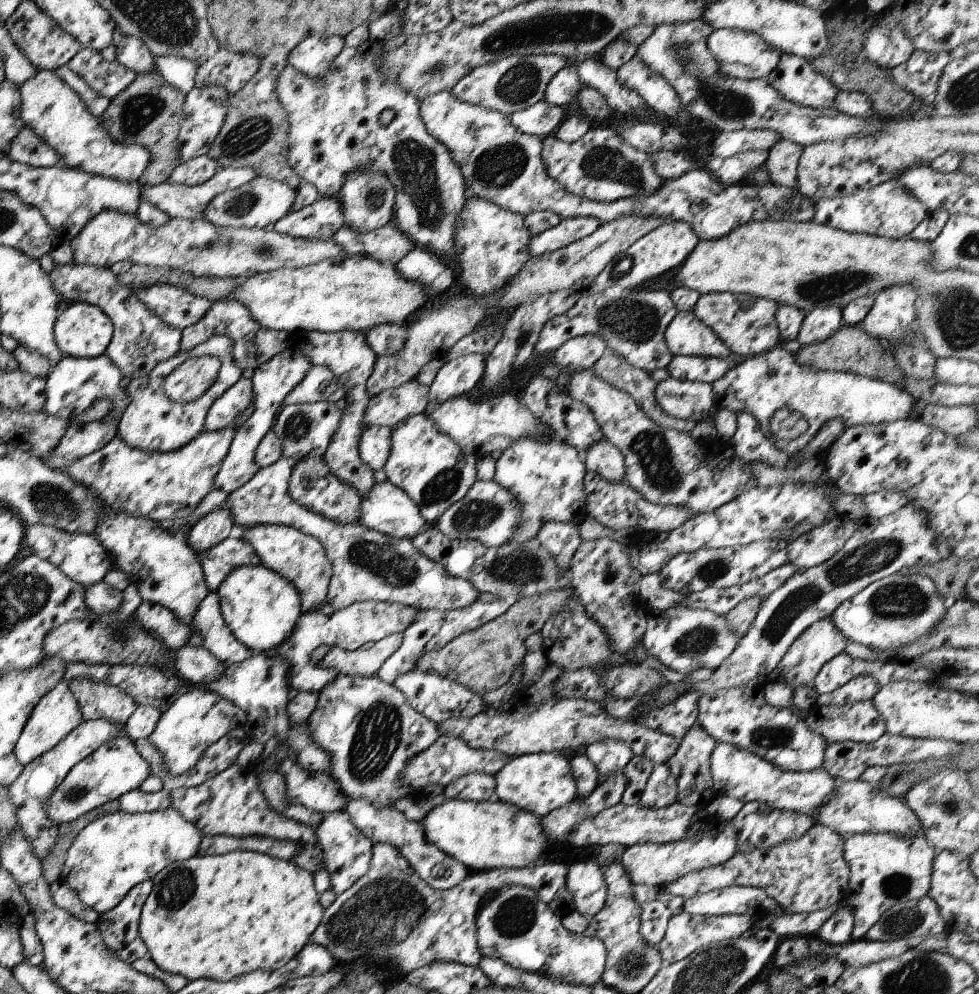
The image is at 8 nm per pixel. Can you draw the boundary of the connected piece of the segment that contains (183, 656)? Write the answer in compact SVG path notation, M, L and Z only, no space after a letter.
M186 644L175 651L177 675L194 685L206 685L223 675L226 665L204 647Z

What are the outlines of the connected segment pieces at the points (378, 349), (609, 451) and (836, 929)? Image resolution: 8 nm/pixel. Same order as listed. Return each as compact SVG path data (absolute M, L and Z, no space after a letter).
M386 323L371 328L365 333L365 337L377 358L391 357L404 348L405 340L408 338L408 327L406 323Z
M606 438L587 450L585 465L588 471L598 473L607 482L625 480L624 455Z
M848 906L838 907L816 931L818 939L831 945L846 944L852 940L854 917Z

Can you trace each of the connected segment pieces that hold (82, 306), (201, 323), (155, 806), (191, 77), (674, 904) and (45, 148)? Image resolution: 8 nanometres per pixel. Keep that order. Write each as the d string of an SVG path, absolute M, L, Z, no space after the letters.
M84 302L71 303L55 320L53 333L62 354L71 357L94 358L105 354L114 332L110 317L96 305Z
M233 297L212 302L204 316L196 321L196 324L184 328L182 332L180 348L184 352L192 350L211 336L224 335L230 337L233 340L234 360L242 370L246 370L246 368L255 370L273 356L281 353L286 348L292 348L295 344L295 338L290 333L261 327L252 318L250 311L244 304Z
M134 789L119 798L119 805L121 810L127 813L163 811L171 805L171 794L166 789L156 793Z
M156 57L156 70L162 75L162 78L176 90L187 95L197 82L197 70L199 65L195 61L185 59L184 57Z
M639 884L633 885L633 891L642 909L640 934L649 945L658 945L664 938L668 921L684 912L685 898L670 894L666 886Z
M26 126L15 136L6 155L13 161L33 167L51 167L62 161L53 148Z

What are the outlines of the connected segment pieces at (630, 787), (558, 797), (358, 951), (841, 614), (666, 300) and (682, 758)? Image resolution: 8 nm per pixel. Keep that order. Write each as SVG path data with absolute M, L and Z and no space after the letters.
M633 755L632 760L629 760L623 768L627 778L627 785L621 798L624 806L632 806L640 802L653 769L654 763L645 756Z
M564 752L532 753L512 757L494 778L496 799L513 804L540 818L554 809L570 804L577 796L577 786L570 766L570 755Z
M373 843L369 869L348 890L338 895L331 906L323 909L322 920L308 943L316 943L327 948L337 958L340 967L364 962L376 968L390 970L397 977L406 976L409 972L433 962L455 962L478 967L483 957L477 941L477 914L482 906L482 897L496 898L498 894L506 892L506 889L514 885L528 887L535 890L538 898L561 919L574 910L573 898L567 887L566 875L569 865L558 861L546 861L521 869L472 872L460 884L440 890L428 886L396 847L388 843Z
M894 573L869 584L856 596L845 600L829 619L848 642L860 642L870 649L888 652L926 636L943 619L947 608L931 578Z
M612 285L602 292L590 293L585 291L568 312L555 316L546 322L535 344L536 354L548 354L548 351L554 352L570 339L591 334L604 339L609 352L620 355L632 366L652 374L656 369L666 369L668 363L674 357L673 352L668 348L665 330L676 313L677 310L672 302L671 294L666 290L620 289Z
M698 723L692 725L680 739L677 751L665 762L677 780L677 801L683 805L697 806L701 811L716 798L710 768L710 755L717 745Z

